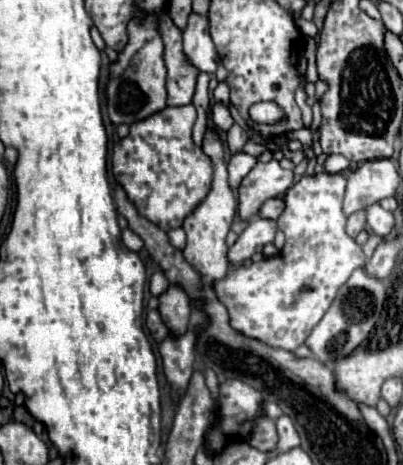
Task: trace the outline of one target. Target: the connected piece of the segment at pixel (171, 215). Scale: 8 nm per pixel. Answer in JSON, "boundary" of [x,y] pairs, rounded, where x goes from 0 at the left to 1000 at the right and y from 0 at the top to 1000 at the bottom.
{"boundary":[[[479,224],[449,232],[404,232],[370,254],[320,271],[320,292],[280,314],[275,353],[290,391],[310,404],[320,430],[350,465],[404,495],[449,490],[454,473],[509,430],[529,391],[524,340],[474,301],[489,254]]]}

